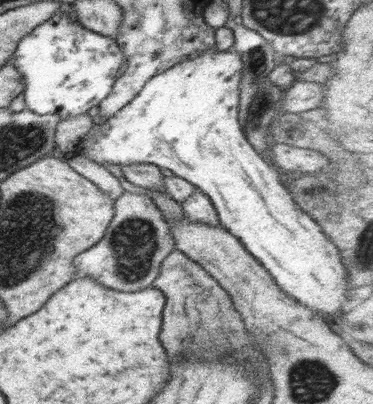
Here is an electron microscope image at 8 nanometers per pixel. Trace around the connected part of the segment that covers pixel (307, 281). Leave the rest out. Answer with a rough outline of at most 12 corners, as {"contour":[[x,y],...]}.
{"contour":[[240,54],[149,79],[72,155],[205,193],[278,287],[342,316],[346,267],[238,119]]}

